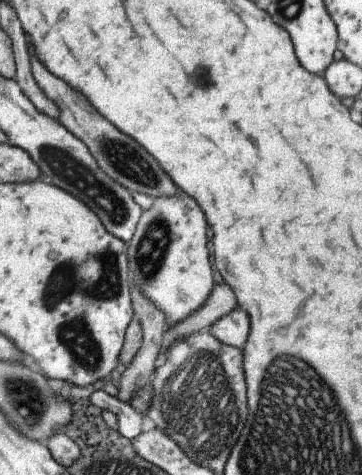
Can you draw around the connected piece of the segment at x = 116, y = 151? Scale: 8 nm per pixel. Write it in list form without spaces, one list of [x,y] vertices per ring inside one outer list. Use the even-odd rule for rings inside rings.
[[[27,44],[30,66],[36,84],[40,87],[45,96],[52,100],[59,109],[58,121],[66,130],[74,134],[78,140],[82,140],[86,144],[86,148],[90,149],[90,154],[94,156],[94,160],[98,162],[98,168],[102,168],[102,172],[106,172],[112,180],[116,180],[126,190],[132,192],[141,192],[147,194],[151,198],[160,198],[160,196],[176,196],[178,188],[176,184],[166,176],[166,172],[158,166],[158,162],[132,138],[124,136],[118,128],[114,128],[106,118],[102,118],[88,102],[82,94],[74,92],[68,84],[64,84],[64,80],[58,80],[54,74],[50,74],[42,62],[36,58],[34,48]]]

